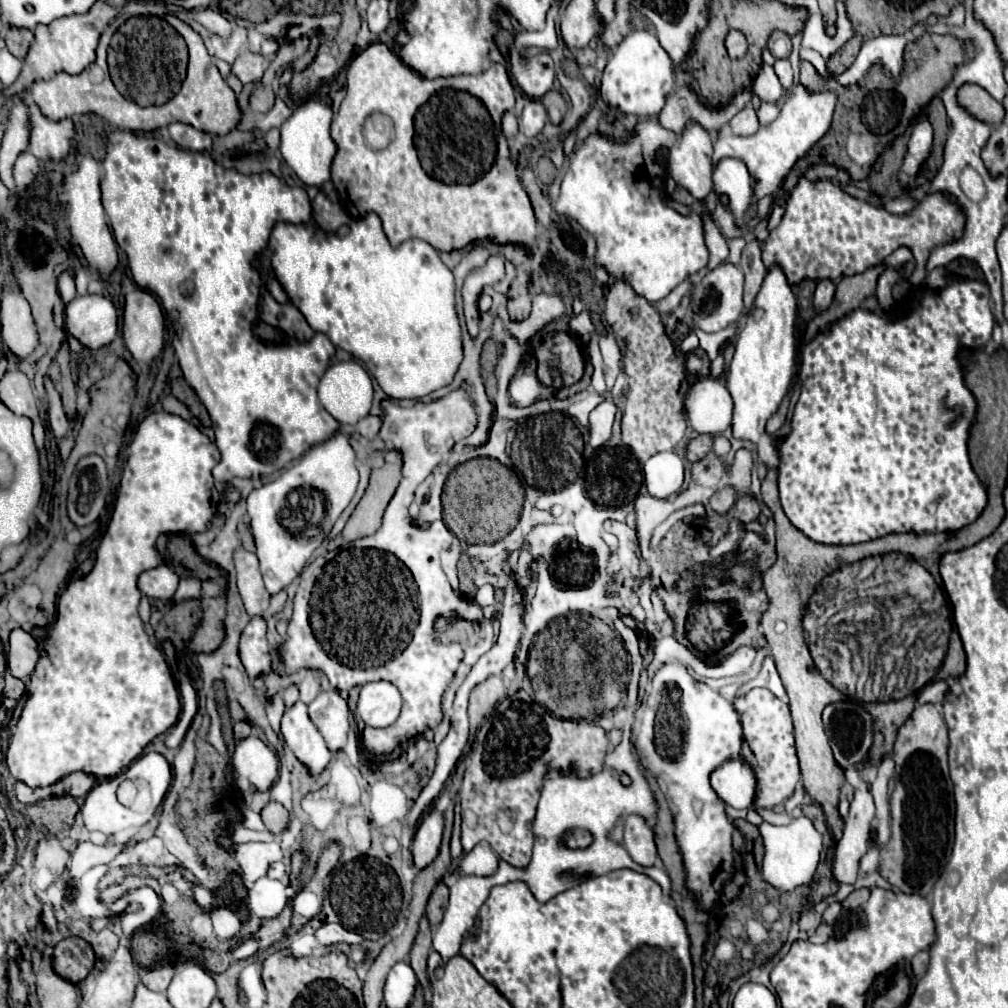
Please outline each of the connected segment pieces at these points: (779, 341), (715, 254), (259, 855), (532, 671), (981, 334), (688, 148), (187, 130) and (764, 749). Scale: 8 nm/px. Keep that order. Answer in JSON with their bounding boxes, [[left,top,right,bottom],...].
[[727,265,797,467],[703,215,729,271],[233,843,283,887],[527,617,629,721],[777,277,995,545],[669,121,713,201],[169,123,213,151],[733,689,801,809]]

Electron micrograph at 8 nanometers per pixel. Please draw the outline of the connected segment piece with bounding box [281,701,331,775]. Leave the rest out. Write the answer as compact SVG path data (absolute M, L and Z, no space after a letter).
M297 701L291 709L285 711L281 721L281 735L293 755L303 763L309 775L319 775L327 767L331 753L315 729L311 719L307 717L307 705Z

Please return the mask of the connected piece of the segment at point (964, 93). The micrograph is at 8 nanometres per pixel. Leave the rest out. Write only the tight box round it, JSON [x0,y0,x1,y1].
[957,83,1005,127]

